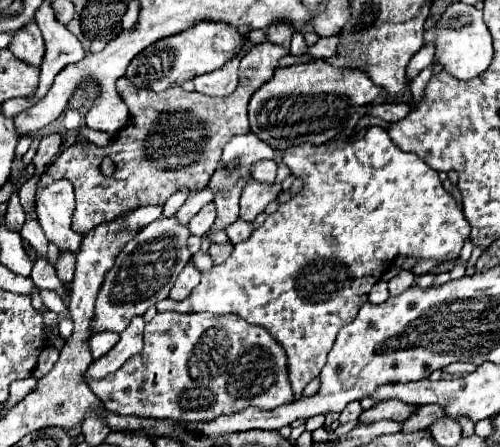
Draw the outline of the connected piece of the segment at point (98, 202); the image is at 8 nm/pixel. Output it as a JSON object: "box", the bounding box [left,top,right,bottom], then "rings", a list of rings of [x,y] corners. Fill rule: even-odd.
{"box":[38,43,286,235],"rings":[[[272,43],[254,45],[240,61],[240,83],[228,97],[206,97],[196,91],[188,93],[182,87],[154,93],[134,87],[126,77],[120,77],[116,81],[116,91],[130,111],[126,127],[122,127],[116,139],[110,139],[106,147],[80,141],[64,149],[42,173],[38,191],[56,179],[70,179],[76,191],[72,229],[84,235],[100,223],[114,221],[130,209],[144,205],[164,205],[166,199],[178,189],[204,189],[228,139],[232,135],[250,131],[246,117],[248,101],[252,93],[272,77],[278,59],[284,55],[286,51]],[[102,157],[110,157],[114,161],[116,171],[112,177],[102,177],[98,169]]]}

